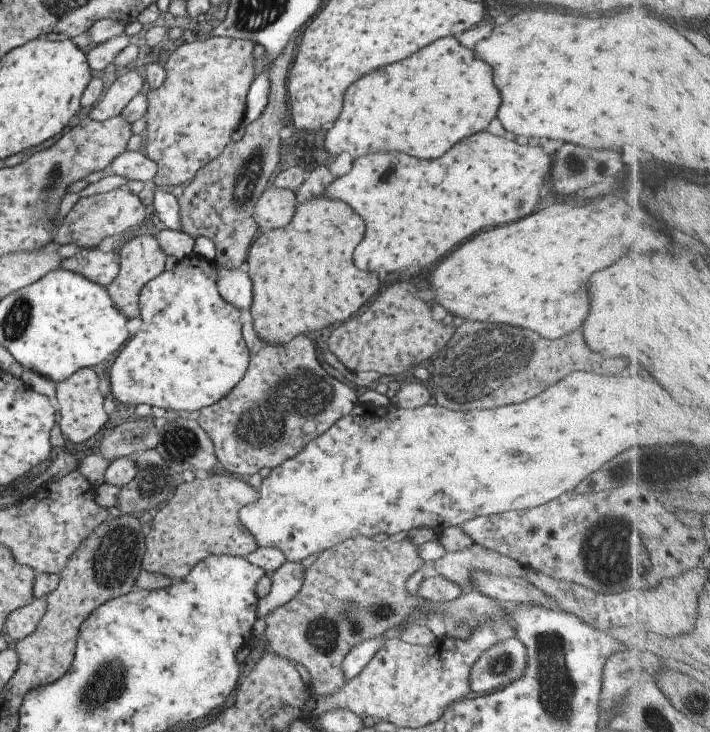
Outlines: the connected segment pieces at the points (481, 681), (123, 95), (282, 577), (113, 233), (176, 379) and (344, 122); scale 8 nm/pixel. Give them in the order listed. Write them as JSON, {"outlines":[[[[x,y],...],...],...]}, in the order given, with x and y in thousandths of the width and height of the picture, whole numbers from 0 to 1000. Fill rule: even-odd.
{"outlines":[[[[725,869],[680,889],[663,908],[659,936],[666,945],[692,945],[727,928],[739,904],[738,880]]],[[[185,96],[168,102],[148,123],[148,131],[120,161],[146,165],[169,156],[173,145],[187,134],[204,112],[196,97]]],[[[400,766],[390,779],[379,786],[382,792],[379,809],[361,822],[361,844],[375,843],[380,835],[399,828],[420,810],[428,791],[423,769]]],[[[169,254],[154,262],[114,269],[90,295],[73,325],[75,332],[106,333],[111,339],[137,337],[149,324],[162,328],[168,321],[177,320],[179,311],[204,303],[204,283],[200,281],[182,258]]],[[[269,344],[241,369],[204,387],[194,402],[197,449],[182,459],[154,505],[155,534],[170,552],[207,552],[224,563],[280,560],[314,544],[337,522],[349,499],[337,425],[313,408],[304,392],[306,367],[297,357]]],[[[641,51],[611,55],[565,85],[537,90],[514,101],[486,123],[476,160],[458,180],[455,199],[465,210],[463,217],[477,213],[480,208],[503,216],[520,208],[545,205],[570,208],[587,216],[621,213],[638,194],[661,186],[663,180],[680,178],[697,158],[697,150],[703,145],[703,127],[694,117],[692,104],[693,93],[675,82],[663,67],[649,63]]]]}

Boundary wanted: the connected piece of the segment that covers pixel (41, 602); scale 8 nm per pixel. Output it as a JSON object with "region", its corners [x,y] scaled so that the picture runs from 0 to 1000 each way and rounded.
{"region":[[[46,817],[35,828],[14,836],[4,854],[4,865],[15,874],[25,876],[44,866],[65,832],[63,818]]]}

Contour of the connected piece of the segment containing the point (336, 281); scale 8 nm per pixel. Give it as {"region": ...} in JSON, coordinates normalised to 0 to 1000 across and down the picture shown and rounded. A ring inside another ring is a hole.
{"region":[[[455,270],[432,272],[414,284],[404,309],[363,317],[349,339],[345,367],[356,391],[351,430],[362,460],[383,471],[397,471],[420,456],[483,440],[497,432],[534,393],[528,372],[508,372],[494,358],[494,344],[511,322],[508,298],[486,279]]]}

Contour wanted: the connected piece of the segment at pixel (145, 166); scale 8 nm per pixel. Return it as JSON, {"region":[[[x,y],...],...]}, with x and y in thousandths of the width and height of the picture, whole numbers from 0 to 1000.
{"region":[[[176,205],[155,221],[151,232],[155,238],[166,238],[177,246],[193,246],[193,249],[213,251],[220,227],[199,205]]]}

